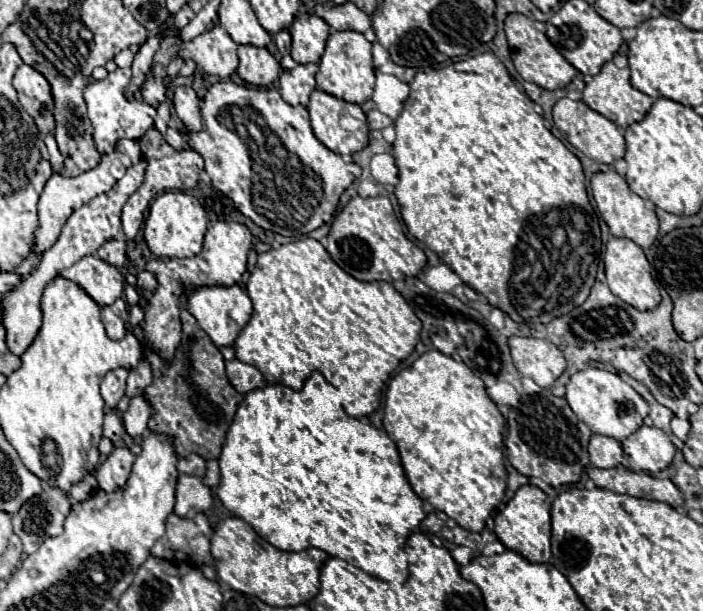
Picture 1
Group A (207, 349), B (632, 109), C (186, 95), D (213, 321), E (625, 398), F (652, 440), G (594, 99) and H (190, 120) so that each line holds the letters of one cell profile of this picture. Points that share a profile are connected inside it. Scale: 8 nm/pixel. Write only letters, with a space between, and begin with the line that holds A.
A
B G
C H
D
E
F

